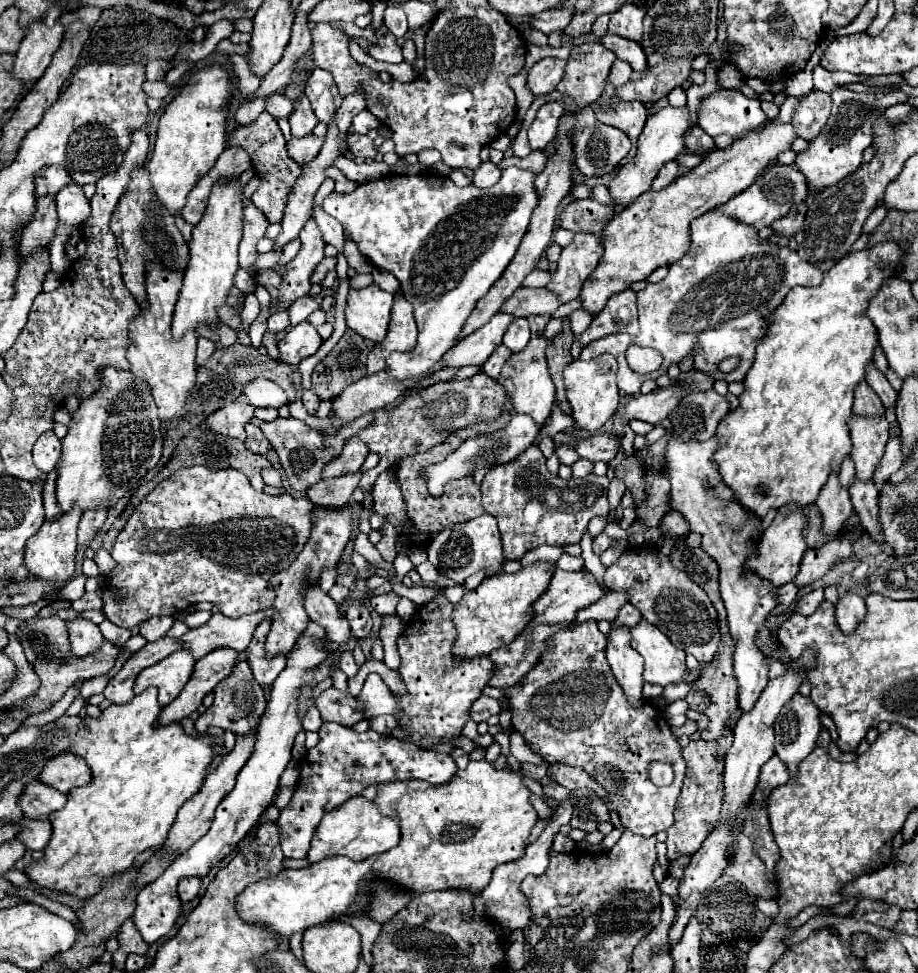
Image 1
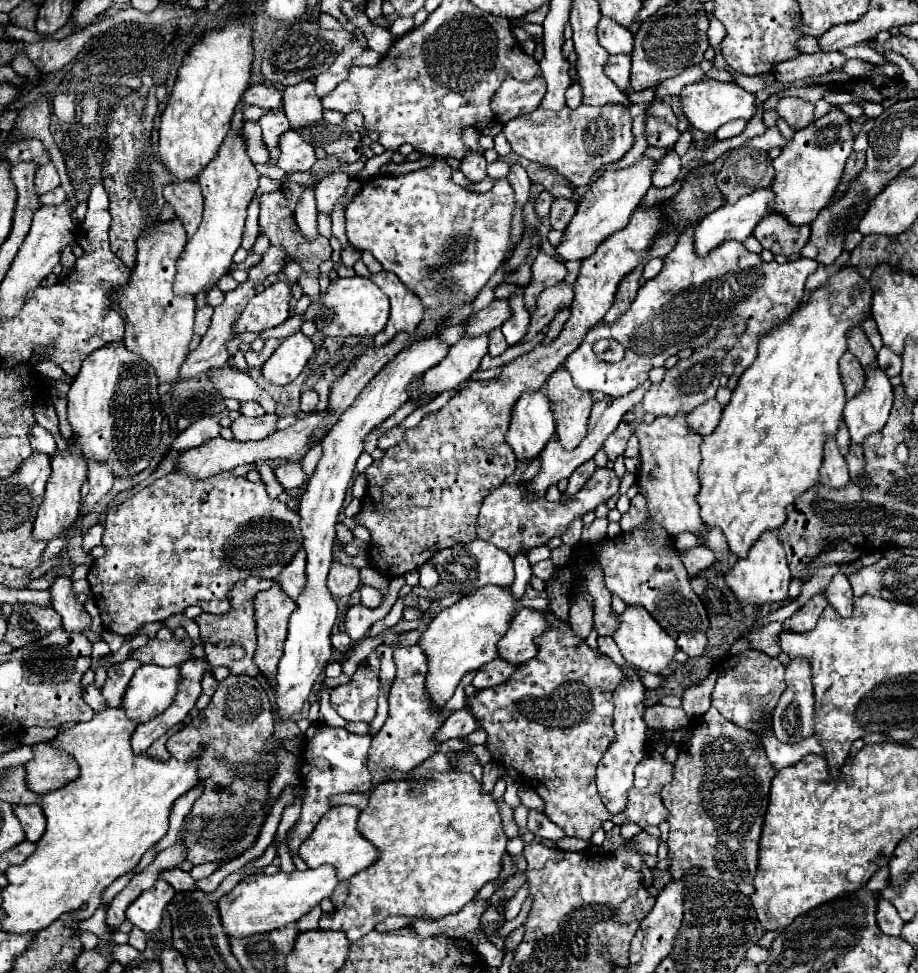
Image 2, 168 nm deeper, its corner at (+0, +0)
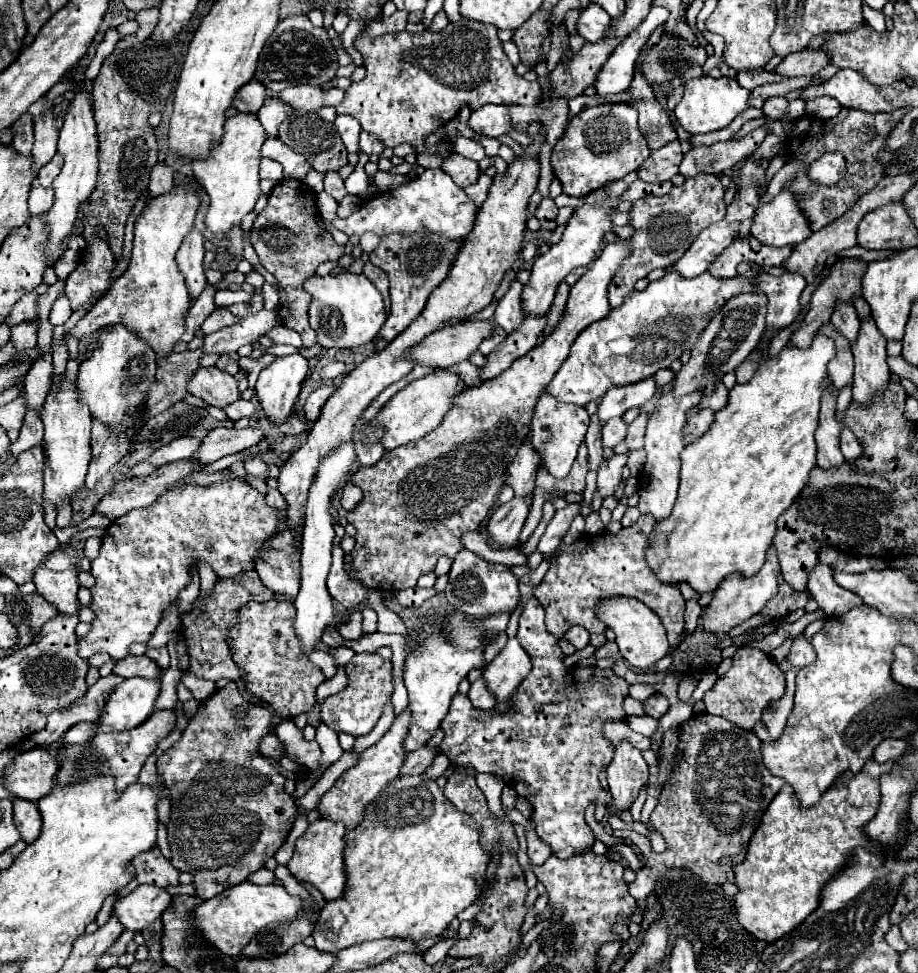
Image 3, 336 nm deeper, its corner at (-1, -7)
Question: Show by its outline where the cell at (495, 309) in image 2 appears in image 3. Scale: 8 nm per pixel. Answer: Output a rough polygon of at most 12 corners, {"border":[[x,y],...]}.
{"border":[[491,321],[443,327],[403,357],[415,365],[465,361]]}

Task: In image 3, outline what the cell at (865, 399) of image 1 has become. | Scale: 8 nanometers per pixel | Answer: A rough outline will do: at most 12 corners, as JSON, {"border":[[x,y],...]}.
{"border":[[831,323],[817,333],[835,341],[837,355],[827,363],[837,389],[853,381],[853,353],[849,341]]}

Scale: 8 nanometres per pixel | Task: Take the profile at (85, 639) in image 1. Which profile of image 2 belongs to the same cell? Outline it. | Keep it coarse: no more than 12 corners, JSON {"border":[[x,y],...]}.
{"border":[[70,578],[52,586],[52,608],[66,632],[90,630],[90,614],[76,602]]}

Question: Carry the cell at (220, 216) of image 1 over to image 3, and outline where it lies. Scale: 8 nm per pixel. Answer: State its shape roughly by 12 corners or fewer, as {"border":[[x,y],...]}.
{"border":[[237,113],[209,157],[193,161],[211,205],[205,225],[225,231],[261,197],[265,129]]}

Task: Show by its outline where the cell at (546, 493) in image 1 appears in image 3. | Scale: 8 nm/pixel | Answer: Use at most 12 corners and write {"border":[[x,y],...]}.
{"border":[[621,441],[613,457],[599,465],[597,489],[613,495],[627,465],[627,445]]}

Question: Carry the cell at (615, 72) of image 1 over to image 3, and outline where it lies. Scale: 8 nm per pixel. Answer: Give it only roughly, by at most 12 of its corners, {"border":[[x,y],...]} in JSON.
{"border":[[653,7],[643,25],[623,41],[595,81],[597,95],[629,89],[635,59],[647,37],[669,17]]}

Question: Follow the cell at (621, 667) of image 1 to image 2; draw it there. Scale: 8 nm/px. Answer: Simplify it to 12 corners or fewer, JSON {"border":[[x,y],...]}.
{"border":[[630,666],[614,690],[616,740],[596,786],[624,812],[646,742],[644,684]]}

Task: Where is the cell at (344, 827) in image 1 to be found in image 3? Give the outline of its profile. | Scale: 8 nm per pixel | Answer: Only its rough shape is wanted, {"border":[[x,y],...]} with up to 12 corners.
{"border":[[309,823],[287,869],[325,901],[345,889],[343,823]]}

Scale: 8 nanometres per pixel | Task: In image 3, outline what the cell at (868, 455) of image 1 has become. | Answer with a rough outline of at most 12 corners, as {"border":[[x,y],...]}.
{"border":[[861,321],[853,401],[867,405],[889,383],[887,339]]}

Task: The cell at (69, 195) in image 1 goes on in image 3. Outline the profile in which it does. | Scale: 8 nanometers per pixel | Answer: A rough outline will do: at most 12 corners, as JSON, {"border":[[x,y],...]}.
{"border":[[33,185],[29,193],[31,215],[53,205],[53,189]]}

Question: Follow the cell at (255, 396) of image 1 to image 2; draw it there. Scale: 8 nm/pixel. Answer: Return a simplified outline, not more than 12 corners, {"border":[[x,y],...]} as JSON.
{"border":[[230,366],[210,370],[224,398],[258,402],[254,378]]}

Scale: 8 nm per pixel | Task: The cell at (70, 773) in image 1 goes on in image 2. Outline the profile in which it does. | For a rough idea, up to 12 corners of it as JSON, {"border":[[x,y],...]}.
{"border":[[36,744],[26,782],[38,794],[78,776],[74,758],[50,744]]}

